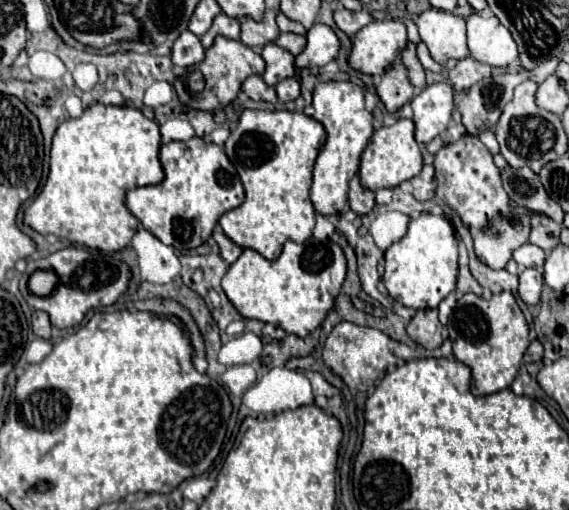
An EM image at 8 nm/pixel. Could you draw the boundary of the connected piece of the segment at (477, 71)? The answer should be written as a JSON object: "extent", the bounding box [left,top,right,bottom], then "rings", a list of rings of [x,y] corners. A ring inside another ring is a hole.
{"extent":[448,57,490,91],"rings":[[[472,57],[460,59],[456,63],[456,67],[450,69],[450,73],[448,73],[448,79],[452,81],[456,91],[466,91],[486,77],[490,77],[490,67],[486,63],[472,59]]]}

